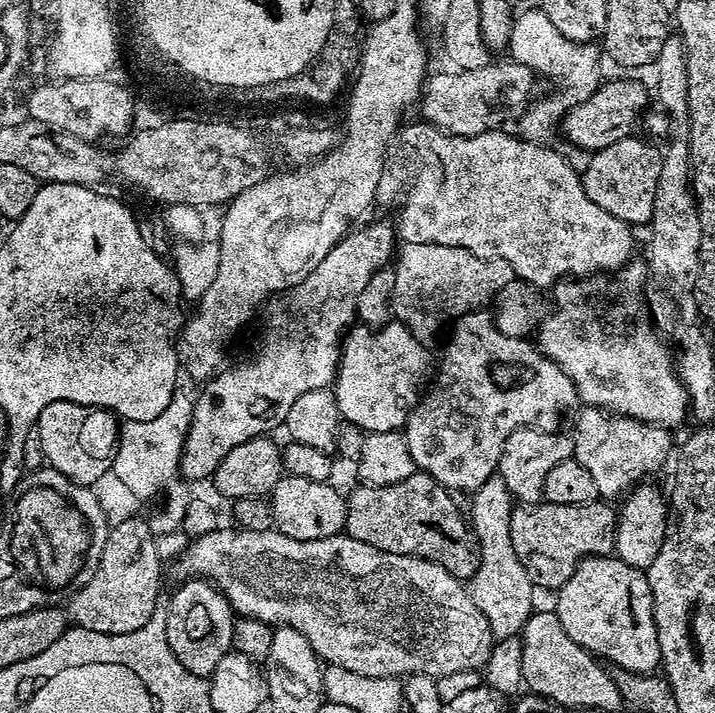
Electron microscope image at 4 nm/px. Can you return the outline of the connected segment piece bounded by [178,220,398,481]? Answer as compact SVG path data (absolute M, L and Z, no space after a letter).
M376 220L365 228L359 228L349 231L343 240L339 240L334 250L330 250L330 254L326 254L326 258L322 258L322 262L318 262L318 266L306 274L302 282L293 286L287 295L280 294L267 301L268 317L264 320L264 333L260 336L260 345L252 360L236 364L233 368L225 367L201 387L204 389L200 393L195 393L192 421L184 438L184 451L180 454L178 472L181 477L207 481L218 462L222 462L234 446L242 446L242 442L253 440L256 436L272 434L276 427L279 429L286 414L290 414L290 406L294 406L294 398L302 398L302 394L310 390L328 388L335 381L342 337L354 320L356 296L362 294L373 274L393 259L398 248L397 231L389 221L387 224L384 220Z

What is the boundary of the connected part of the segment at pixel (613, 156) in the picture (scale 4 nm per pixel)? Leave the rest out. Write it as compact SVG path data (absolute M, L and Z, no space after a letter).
M635 135L614 142L610 146L591 153L587 168L583 169L582 179L589 200L596 202L603 210L616 215L631 226L647 225L654 210L654 194L658 190L661 149L655 148L647 139L636 140Z

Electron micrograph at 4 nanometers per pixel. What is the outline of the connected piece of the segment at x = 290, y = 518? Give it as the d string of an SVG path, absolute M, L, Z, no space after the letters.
M287 474L281 475L280 481L272 488L270 503L272 505L272 522L275 531L299 540L313 540L338 536L345 531L346 510L345 497L328 482L314 482L310 478L298 478Z

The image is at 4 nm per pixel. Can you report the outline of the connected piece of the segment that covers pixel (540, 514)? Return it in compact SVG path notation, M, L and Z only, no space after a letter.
M520 502L513 507L510 514L510 540L514 552L528 571L528 576L537 589L552 588L559 590L570 574L580 565L580 561L588 556L607 556L616 546L616 518L618 515L611 503L597 502L586 506L558 506L547 502Z

